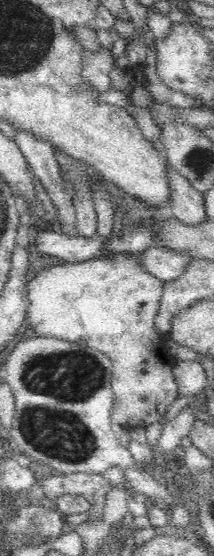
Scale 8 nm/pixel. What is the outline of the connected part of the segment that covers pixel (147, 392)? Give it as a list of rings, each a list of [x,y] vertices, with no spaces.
[[[119,252],[107,258],[91,258],[87,261],[50,266],[41,269],[27,283],[27,315],[22,330],[50,338],[88,345],[102,351],[111,358],[113,371],[112,424],[119,427],[147,428],[161,421],[167,407],[180,397],[179,386],[174,378],[170,362],[170,349],[155,328],[155,317],[159,313],[164,281],[155,277],[141,264],[139,256]]]

